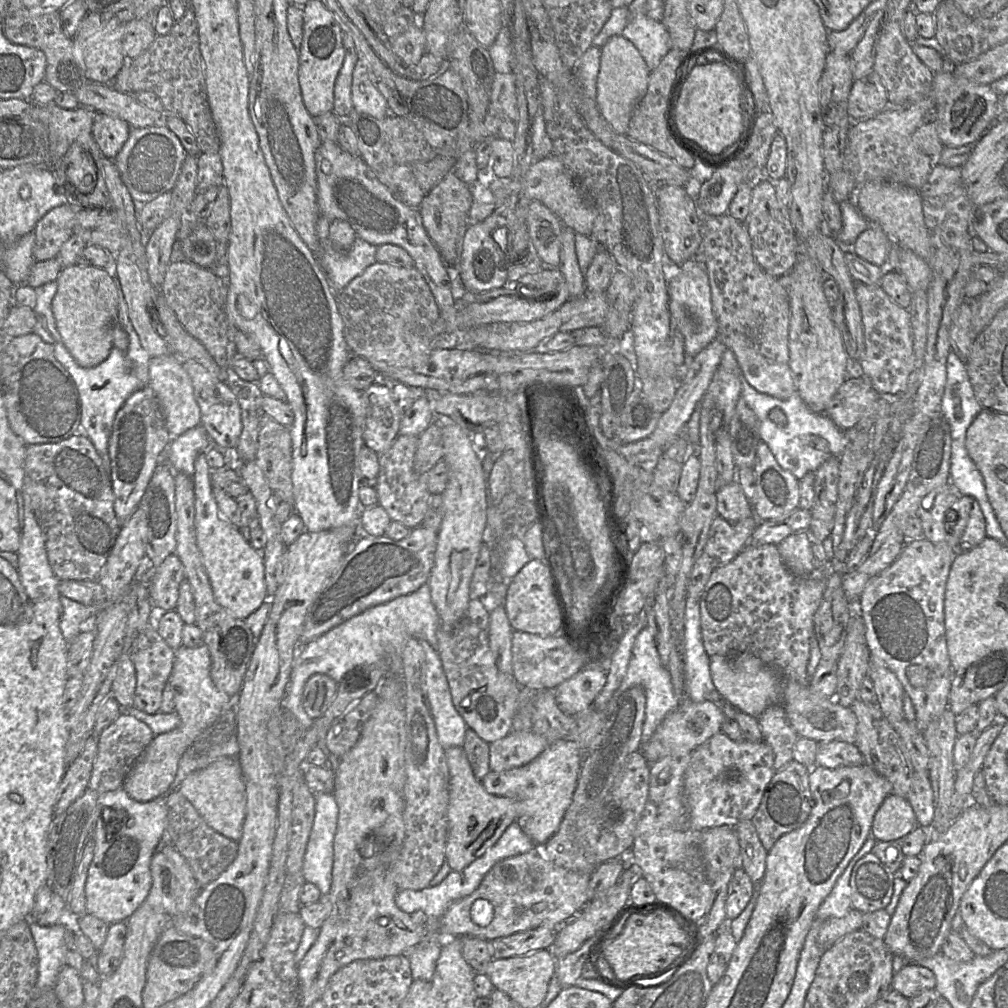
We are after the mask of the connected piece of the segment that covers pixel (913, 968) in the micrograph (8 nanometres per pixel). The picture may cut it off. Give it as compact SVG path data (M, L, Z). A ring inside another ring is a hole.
M906 963L900 971L893 973L891 989L906 998L914 998L926 990L934 989L936 978L928 968L916 963Z

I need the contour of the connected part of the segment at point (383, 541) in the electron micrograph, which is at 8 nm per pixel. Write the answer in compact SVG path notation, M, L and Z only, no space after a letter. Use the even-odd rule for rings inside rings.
M417 527L406 538L393 540L386 535L364 535L359 529L358 538L344 556L339 569L309 608L299 644L318 638L369 608L408 595L427 583L435 562L437 536L438 532Z

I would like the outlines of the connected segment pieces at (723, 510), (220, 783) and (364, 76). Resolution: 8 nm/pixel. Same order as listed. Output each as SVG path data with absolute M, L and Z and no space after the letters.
M736 481L717 490L716 513L729 523L737 523L752 515L752 506Z
M237 757L219 758L207 767L190 773L182 781L178 791L189 800L211 828L233 841L241 839L247 798Z
M359 59L353 71L352 102L354 110L379 120L390 115L386 99L375 85L363 61Z

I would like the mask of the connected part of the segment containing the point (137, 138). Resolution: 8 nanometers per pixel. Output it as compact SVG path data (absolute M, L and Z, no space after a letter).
M166 126L131 128L129 138L114 160L123 182L137 204L171 192L187 152L179 138Z

